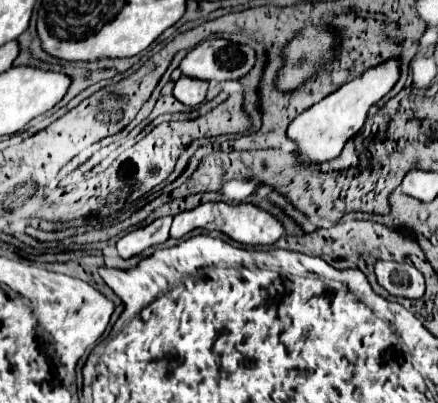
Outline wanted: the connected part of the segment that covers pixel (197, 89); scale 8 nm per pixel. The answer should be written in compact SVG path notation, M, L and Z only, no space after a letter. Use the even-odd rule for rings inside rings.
M180 76L180 80L174 86L174 96L176 96L176 100L180 100L186 106L198 106L198 104L202 104L207 90L208 82L206 80Z

